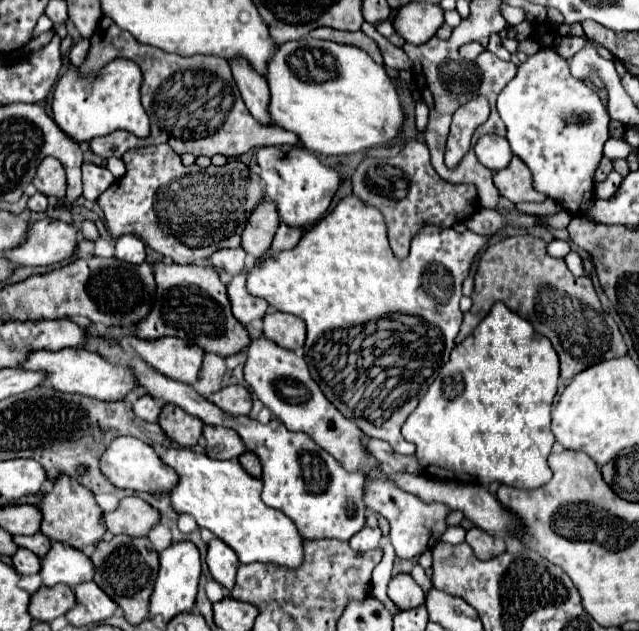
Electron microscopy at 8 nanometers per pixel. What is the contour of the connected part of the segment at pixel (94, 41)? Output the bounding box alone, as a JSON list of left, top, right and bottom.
[81,18,299,160]

